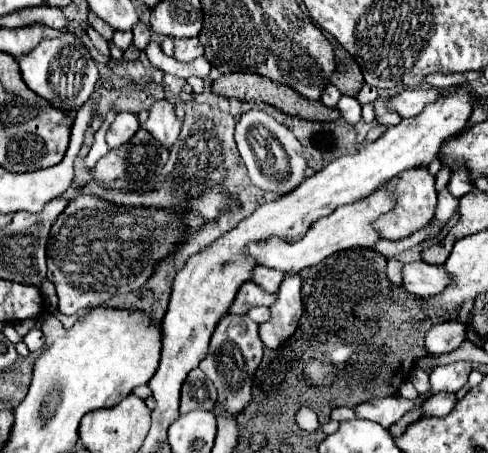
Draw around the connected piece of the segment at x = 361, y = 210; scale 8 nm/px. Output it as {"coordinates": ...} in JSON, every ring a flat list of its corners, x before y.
{"coordinates":[[381,188,375,194,371,194,371,196,359,200,355,204,339,206,333,214,315,220,311,224,311,228,297,242,287,242,285,238,269,238,267,242,249,242,245,252,251,258,255,258,255,262,259,266,281,270,285,274,287,272,301,272,303,268,315,266,335,252,341,252,347,248,369,248,369,246,373,246,381,236,371,228,371,222,377,216,389,212,391,208,393,208,393,202,387,196,387,192]]}

